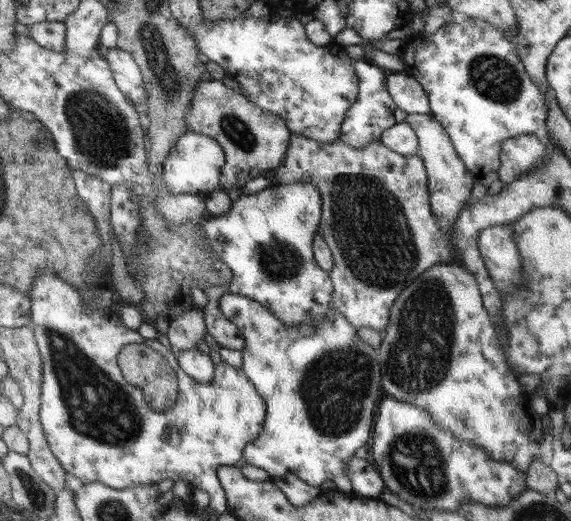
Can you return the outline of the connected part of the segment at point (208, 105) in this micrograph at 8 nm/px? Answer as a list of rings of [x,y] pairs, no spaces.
[[[212,78],[210,80],[199,80],[198,83],[195,84],[194,96],[191,98],[190,109],[189,112],[186,113],[185,120],[187,130],[189,130],[189,132],[203,134],[205,136],[214,138],[215,141],[217,141],[219,145],[222,146],[222,150],[226,154],[226,163],[225,165],[223,165],[222,170],[222,172],[225,174],[225,177],[221,178],[219,185],[220,189],[225,191],[230,191],[233,188],[243,187],[243,185],[248,182],[247,173],[243,173],[243,171],[247,171],[247,167],[249,167],[249,177],[251,177],[251,175],[253,175],[253,177],[257,177],[257,175],[263,175],[263,173],[265,173],[265,171],[269,171],[269,169],[278,169],[279,165],[281,165],[281,161],[283,161],[283,158],[285,157],[291,138],[291,132],[289,132],[287,124],[284,123],[284,121],[278,115],[273,115],[272,113],[261,109],[252,101],[249,101],[242,93],[235,92],[235,90],[233,90],[231,87],[223,84],[222,80],[216,80],[215,78]]]

